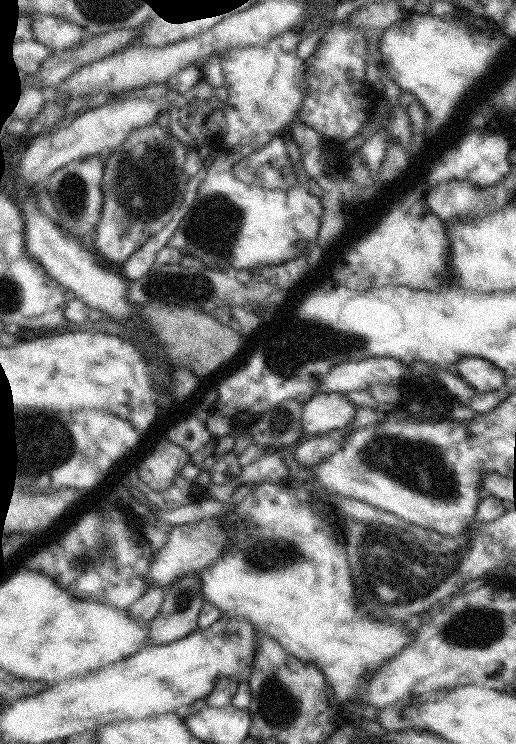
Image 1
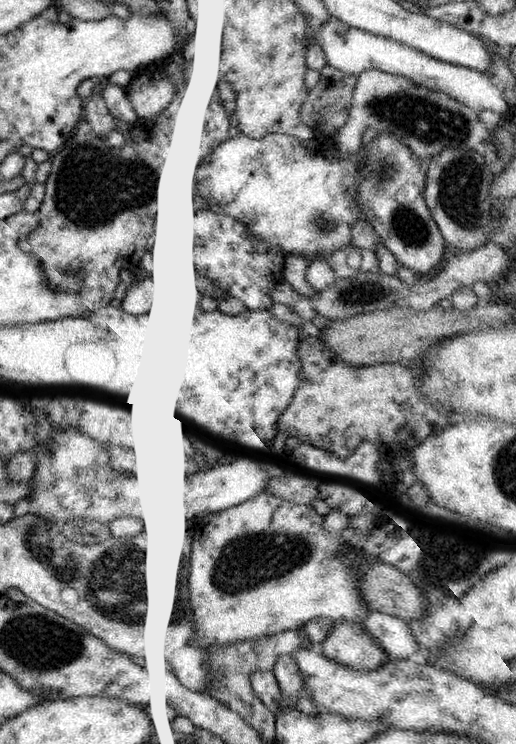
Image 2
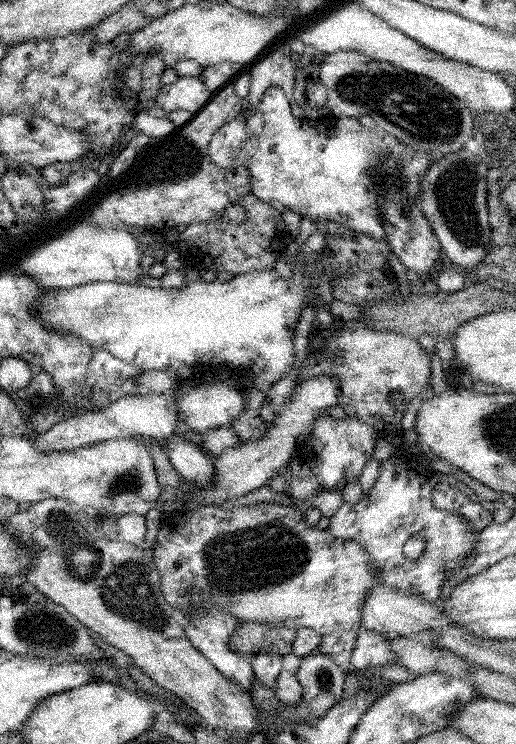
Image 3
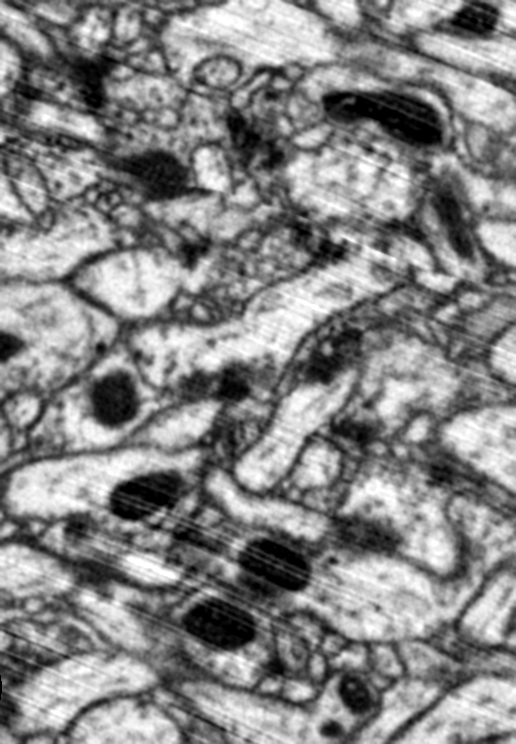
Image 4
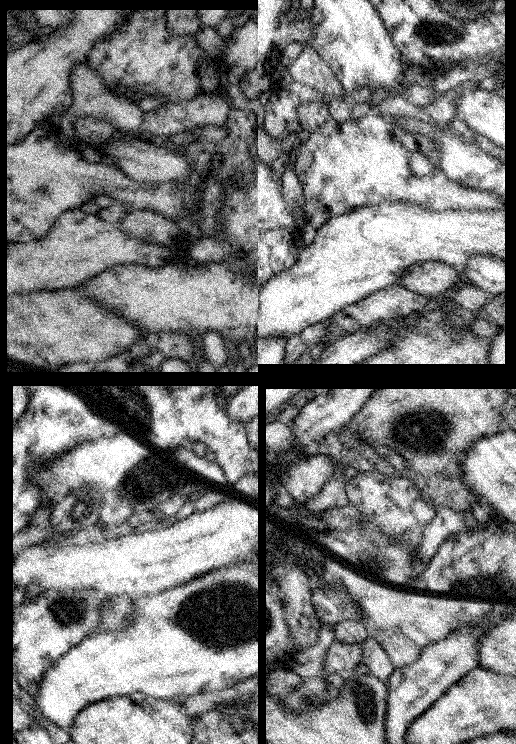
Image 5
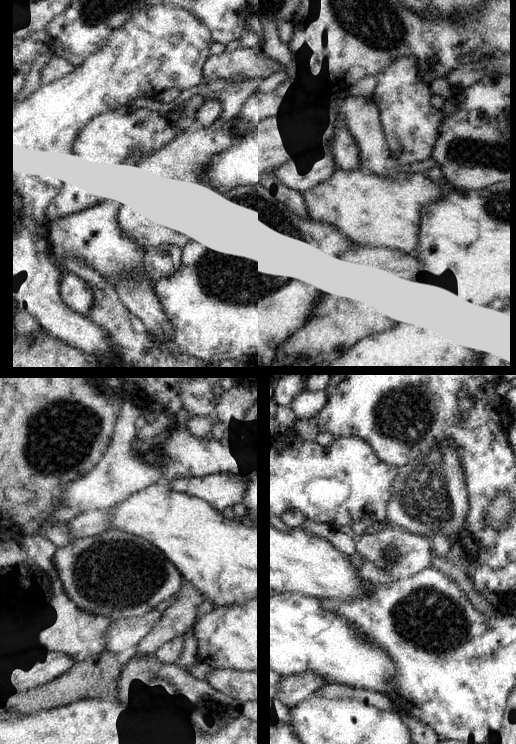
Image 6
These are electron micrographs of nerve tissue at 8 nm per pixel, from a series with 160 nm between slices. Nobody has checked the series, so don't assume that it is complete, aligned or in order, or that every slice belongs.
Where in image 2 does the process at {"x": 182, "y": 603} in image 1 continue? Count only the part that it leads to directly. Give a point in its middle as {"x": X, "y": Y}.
{"x": 349, "y": 644}

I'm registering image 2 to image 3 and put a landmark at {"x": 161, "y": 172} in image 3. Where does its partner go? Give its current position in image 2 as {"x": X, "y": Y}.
{"x": 127, "y": 197}

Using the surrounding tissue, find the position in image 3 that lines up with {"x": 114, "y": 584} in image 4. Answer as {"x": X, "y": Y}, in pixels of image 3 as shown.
{"x": 100, "y": 567}

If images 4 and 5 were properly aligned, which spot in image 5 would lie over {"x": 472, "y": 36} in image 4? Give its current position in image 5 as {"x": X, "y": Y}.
{"x": 455, "y": 46}

